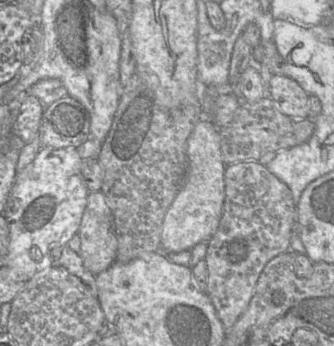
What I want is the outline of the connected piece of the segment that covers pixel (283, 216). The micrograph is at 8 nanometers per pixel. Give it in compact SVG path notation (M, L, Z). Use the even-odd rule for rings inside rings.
M258 161L227 165L225 198L218 228L208 241L206 294L225 330L247 309L259 275L272 258L290 250L295 205L290 189Z

